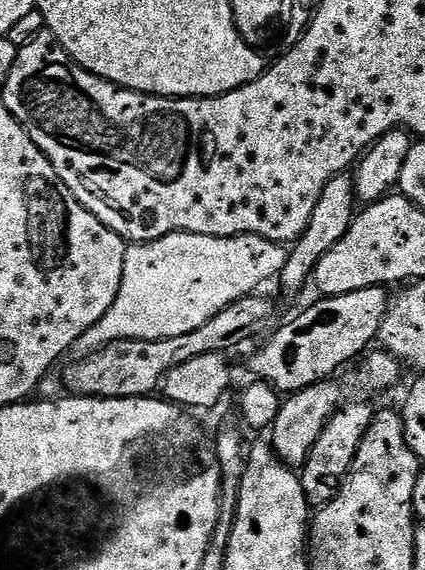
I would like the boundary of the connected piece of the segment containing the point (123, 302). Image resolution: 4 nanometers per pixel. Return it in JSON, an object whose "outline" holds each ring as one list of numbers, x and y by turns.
{"outline":[[171,234,153,242,137,242,129,245,124,252,122,268,122,288,110,312,94,324,74,343,71,353,76,356,93,354,103,346,124,340,166,340,170,336,186,336,194,328,202,328,206,320,214,320,222,308,238,300,255,295,263,282,279,279,282,268,288,259,288,250,281,243,271,242,262,236,202,236,201,234]]}

